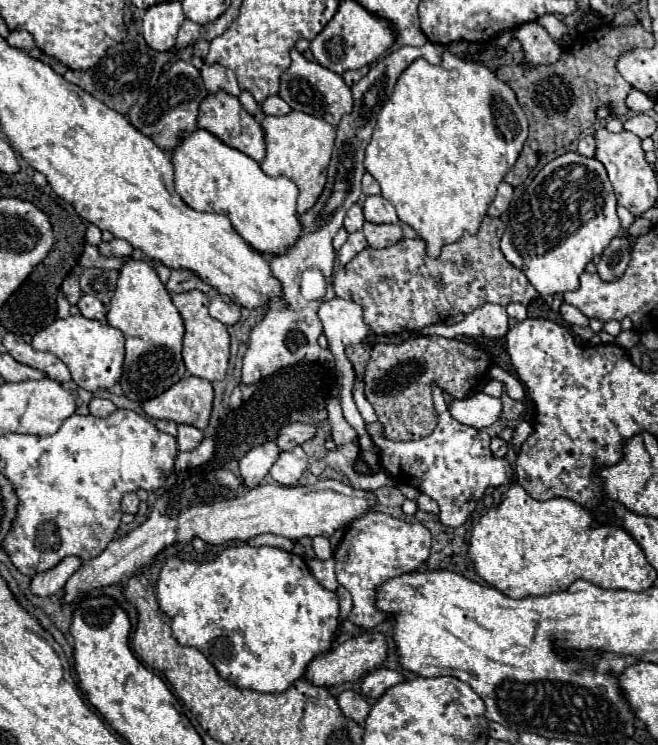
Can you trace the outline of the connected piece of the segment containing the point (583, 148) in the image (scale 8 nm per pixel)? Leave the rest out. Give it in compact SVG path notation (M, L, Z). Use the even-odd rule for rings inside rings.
M582 137L578 141L578 153L584 157L594 157L596 153L596 139L594 137Z

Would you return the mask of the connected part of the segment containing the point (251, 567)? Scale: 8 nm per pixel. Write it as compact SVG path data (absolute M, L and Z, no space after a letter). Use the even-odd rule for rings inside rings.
M228 545L210 561L182 561L166 557L156 583L160 609L172 621L172 635L180 645L196 647L220 673L238 687L260 693L286 691L320 653L332 649L340 627L338 595L324 589L310 573L304 557L276 547Z

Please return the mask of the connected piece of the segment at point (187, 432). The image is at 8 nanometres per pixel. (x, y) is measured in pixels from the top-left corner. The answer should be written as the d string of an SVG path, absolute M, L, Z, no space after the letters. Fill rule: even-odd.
M178 425L176 439L178 439L180 451L192 451L192 449L196 449L200 445L204 435L202 435L200 429L196 429L192 425Z

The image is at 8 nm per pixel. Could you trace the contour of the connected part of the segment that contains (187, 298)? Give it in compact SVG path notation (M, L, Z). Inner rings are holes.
M186 291L186 293L172 295L172 303L180 311L184 325L186 325L182 357L184 357L184 363L190 375L196 375L208 381L224 379L226 369L228 369L228 359L230 359L230 337L228 337L226 325L208 315L210 297L202 291Z

